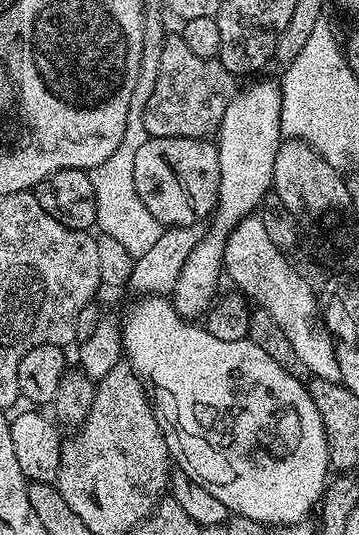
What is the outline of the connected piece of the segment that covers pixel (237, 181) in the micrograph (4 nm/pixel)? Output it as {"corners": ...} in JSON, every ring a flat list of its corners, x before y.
{"corners":[[273,82,257,83,234,96,217,130,217,156,220,183,218,204,214,208,207,232,191,251,193,273,203,275,205,291,216,292,224,268,226,238,239,221,248,218,272,188,273,165,280,144,282,99,280,88]]}

